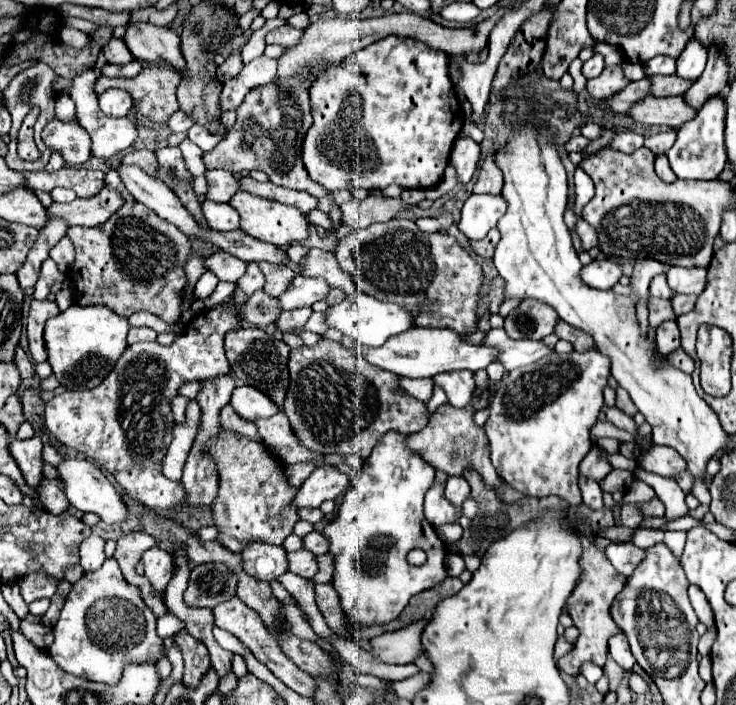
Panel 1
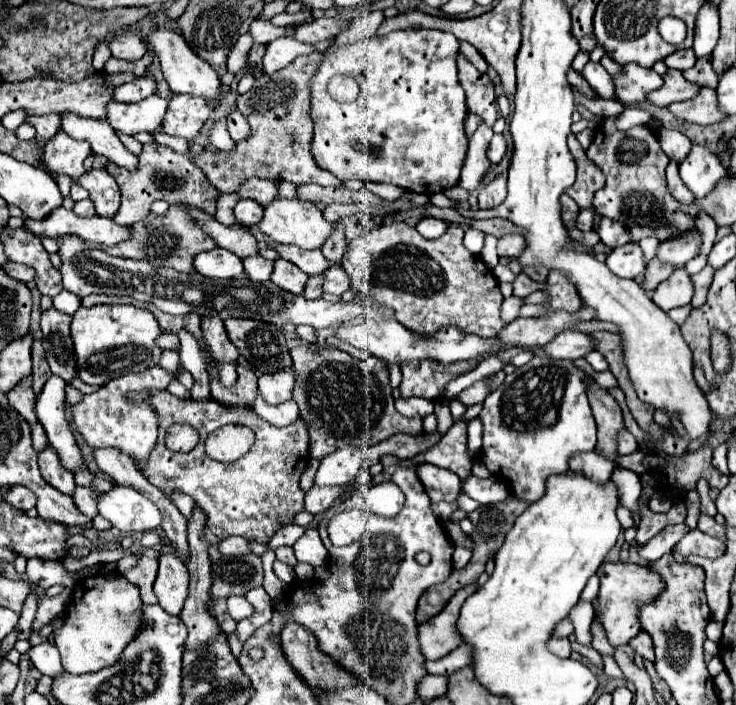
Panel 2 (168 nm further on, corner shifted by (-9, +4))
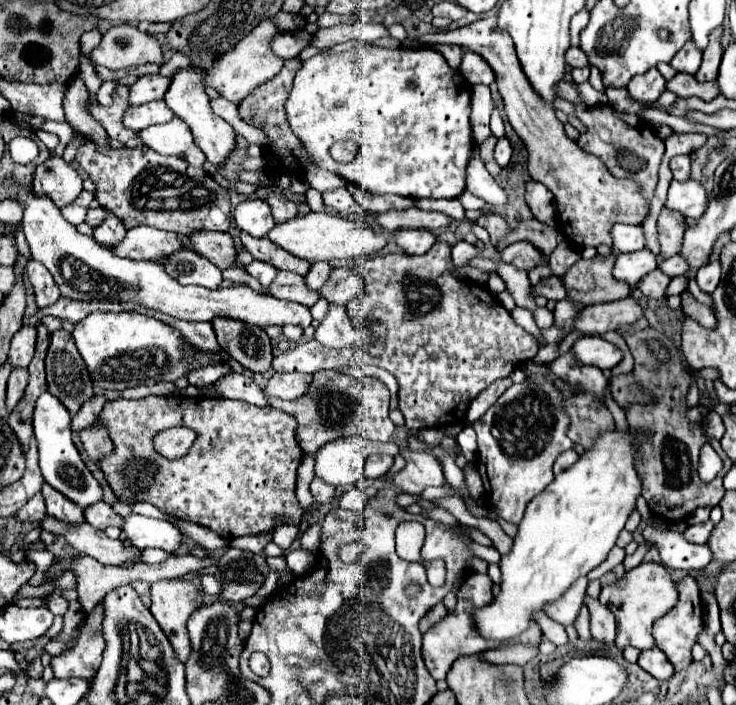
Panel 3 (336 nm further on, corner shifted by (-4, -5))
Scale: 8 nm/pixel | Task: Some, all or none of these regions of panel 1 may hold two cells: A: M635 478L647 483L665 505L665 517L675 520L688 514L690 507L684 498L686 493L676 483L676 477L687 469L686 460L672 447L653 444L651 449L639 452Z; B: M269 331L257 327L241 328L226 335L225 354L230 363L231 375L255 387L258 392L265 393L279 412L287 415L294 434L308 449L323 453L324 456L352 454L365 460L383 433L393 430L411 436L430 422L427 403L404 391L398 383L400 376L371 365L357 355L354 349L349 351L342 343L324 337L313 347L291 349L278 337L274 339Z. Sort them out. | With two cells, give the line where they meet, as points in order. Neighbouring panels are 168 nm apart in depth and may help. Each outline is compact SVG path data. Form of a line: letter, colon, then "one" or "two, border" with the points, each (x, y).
A: two, border (638, 467), (657, 473), (675, 479)
B: two, border (291, 349), (287, 360), (289, 380), (288, 390), (282, 406), (283, 411)

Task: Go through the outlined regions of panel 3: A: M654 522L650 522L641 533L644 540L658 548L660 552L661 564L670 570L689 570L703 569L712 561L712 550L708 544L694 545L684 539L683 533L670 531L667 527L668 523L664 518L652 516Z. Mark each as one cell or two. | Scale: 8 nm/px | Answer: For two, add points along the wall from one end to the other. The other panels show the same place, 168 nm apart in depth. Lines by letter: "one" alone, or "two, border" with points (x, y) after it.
A: one

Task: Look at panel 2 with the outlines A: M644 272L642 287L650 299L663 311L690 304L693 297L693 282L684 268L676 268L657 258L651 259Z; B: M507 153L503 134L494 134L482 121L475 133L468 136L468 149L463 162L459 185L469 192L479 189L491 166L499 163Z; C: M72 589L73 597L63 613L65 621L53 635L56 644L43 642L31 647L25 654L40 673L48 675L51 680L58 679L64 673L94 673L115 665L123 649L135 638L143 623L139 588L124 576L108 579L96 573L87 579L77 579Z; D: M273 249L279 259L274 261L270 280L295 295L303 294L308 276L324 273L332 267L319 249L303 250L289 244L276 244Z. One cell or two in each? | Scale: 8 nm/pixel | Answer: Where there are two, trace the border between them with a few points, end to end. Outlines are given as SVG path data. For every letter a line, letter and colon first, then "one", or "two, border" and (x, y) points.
A: two, border (675, 267), (662, 281), (649, 293)
B: two, border (493, 133), (487, 148), (488, 161), (492, 165)
C: two, border (56, 644), (55, 648), (59, 653), (62, 667), (66, 672)
D: two, border (279, 258), (289, 260), (307, 276)

